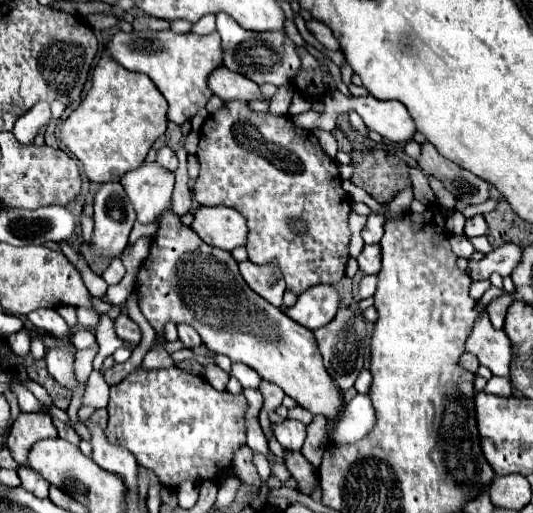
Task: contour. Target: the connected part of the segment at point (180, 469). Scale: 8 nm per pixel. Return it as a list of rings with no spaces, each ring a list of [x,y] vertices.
[[[177,367],[157,371],[133,371],[121,383],[111,387],[107,411],[107,437],[113,443],[129,449],[139,465],[155,471],[161,485],[171,489],[175,489],[183,479],[191,479],[195,483],[217,479],[223,473],[223,469],[231,463],[233,451],[241,443],[245,443],[245,397],[231,395],[229,391],[221,393],[213,389],[207,379],[195,377]]]

